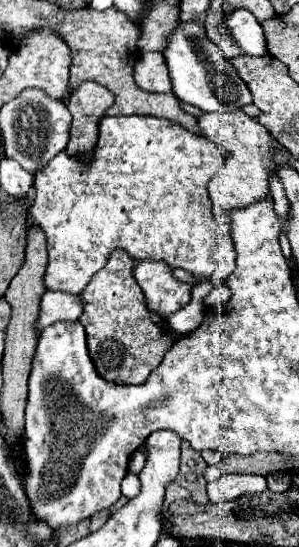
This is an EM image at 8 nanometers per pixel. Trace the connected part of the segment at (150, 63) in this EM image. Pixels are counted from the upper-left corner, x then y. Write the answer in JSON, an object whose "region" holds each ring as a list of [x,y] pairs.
{"region":[[[142,52],[134,66],[134,80],[148,92],[172,92],[166,62],[160,52]]]}

